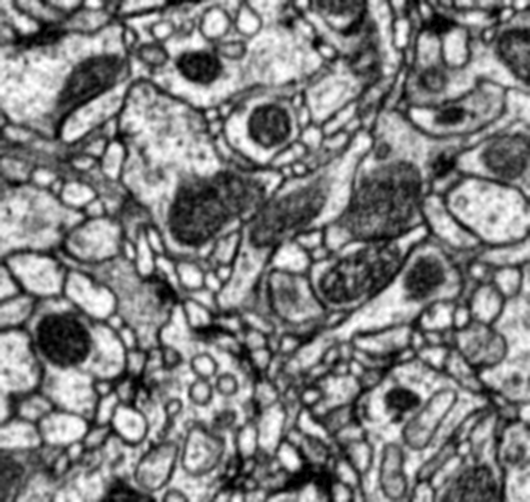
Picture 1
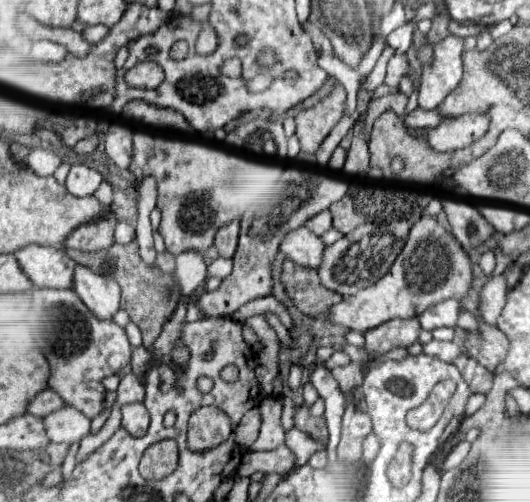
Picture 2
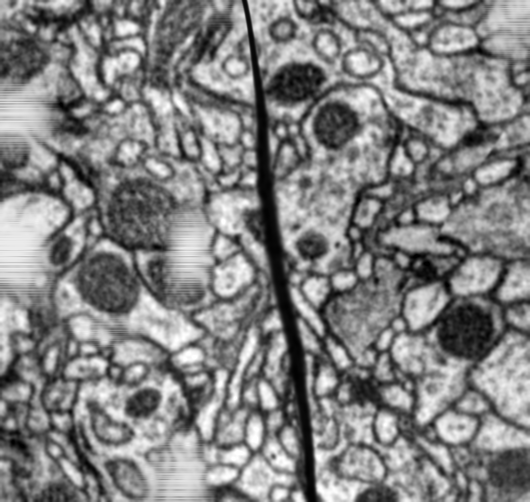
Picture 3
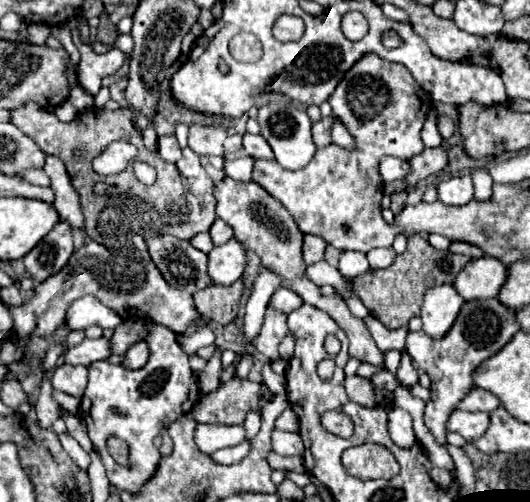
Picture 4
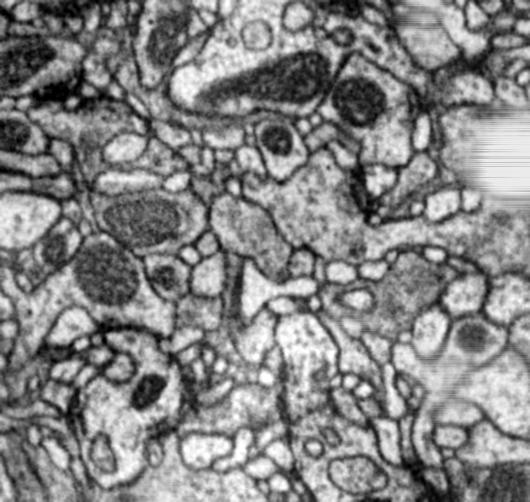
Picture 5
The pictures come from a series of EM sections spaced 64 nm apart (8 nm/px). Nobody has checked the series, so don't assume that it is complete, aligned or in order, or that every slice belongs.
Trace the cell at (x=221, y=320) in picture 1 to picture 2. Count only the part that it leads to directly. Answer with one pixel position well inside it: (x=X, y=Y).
(x=269, y=304)

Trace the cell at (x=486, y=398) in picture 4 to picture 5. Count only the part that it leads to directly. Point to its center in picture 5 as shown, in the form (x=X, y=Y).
(x=456, y=413)

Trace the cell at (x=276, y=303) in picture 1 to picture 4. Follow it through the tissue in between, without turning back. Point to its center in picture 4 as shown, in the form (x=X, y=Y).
(x=220, y=303)

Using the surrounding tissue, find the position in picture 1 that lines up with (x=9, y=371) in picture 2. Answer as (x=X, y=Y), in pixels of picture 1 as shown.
(x=7, y=379)

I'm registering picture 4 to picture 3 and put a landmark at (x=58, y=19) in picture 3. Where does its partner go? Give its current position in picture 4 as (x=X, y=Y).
(x=45, y=23)

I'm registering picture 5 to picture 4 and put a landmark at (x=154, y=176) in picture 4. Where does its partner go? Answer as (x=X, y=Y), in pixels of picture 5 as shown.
(x=164, y=165)

